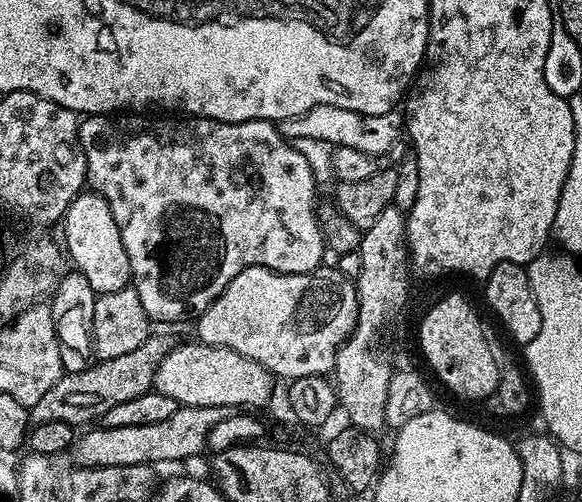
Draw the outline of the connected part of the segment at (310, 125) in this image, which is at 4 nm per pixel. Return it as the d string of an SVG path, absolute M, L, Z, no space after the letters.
M316 105L308 109L308 113L277 120L276 126L278 132L288 140L312 137L333 144L334 147L360 149L360 153L368 153L371 157L379 157L378 155L382 157L387 154L392 141L396 141L403 134L404 119L397 110L383 115L365 115L352 109L340 109L336 105Z

